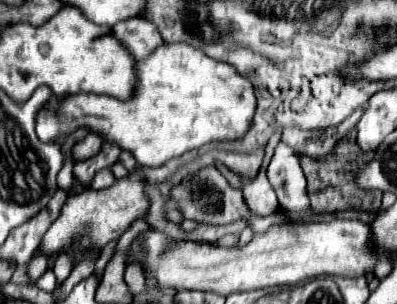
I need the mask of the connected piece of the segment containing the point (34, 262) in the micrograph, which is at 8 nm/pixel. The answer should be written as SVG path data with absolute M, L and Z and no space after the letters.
M34 254L32 260L30 260L28 270L30 270L32 282L36 282L40 278L40 274L44 274L48 270L48 258L46 256L40 256L40 254Z

